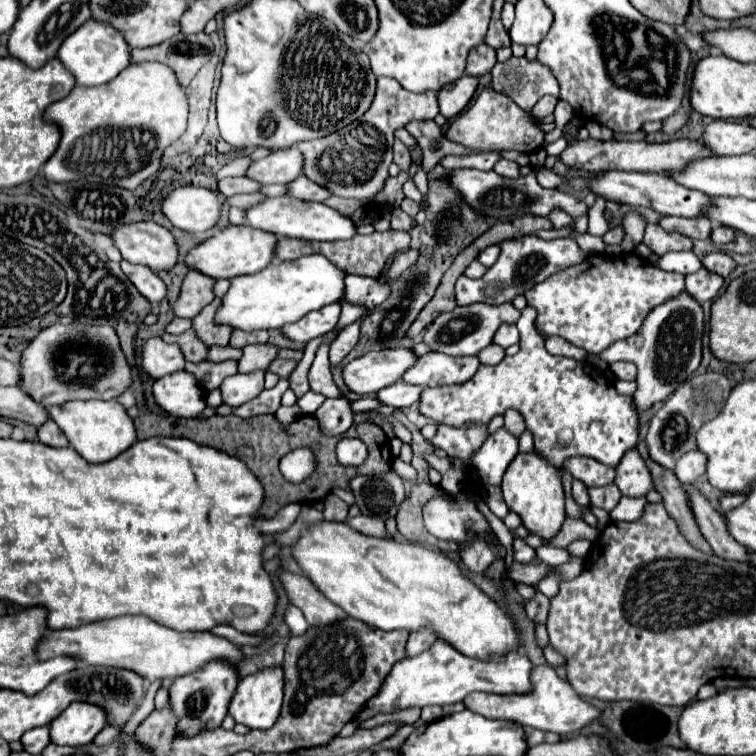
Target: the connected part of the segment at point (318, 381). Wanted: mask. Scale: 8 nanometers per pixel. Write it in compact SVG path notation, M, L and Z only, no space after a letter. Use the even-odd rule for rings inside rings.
M322 342L316 350L314 364L308 372L310 378L310 390L326 396L326 398L342 398L340 390L336 388L332 374L330 374L330 360L328 360L328 346L330 342Z

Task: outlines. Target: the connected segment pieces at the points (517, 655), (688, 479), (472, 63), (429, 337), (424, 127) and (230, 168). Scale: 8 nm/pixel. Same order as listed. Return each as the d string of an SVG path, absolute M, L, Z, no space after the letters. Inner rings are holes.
M436 640L428 650L420 652L418 656L406 658L404 662L398 662L388 678L384 680L380 692L370 698L364 708L356 714L352 722L346 724L346 728L340 732L340 736L352 736L352 732L358 728L358 722L364 718L370 718L378 712L394 712L398 708L408 706L444 706L444 704L456 704L462 702L464 696L470 692L490 692L490 694L528 694L532 690L530 672L532 662L526 654L512 650L506 656L506 662L494 662L494 660L478 660L460 654L454 646L450 646L446 640Z
M694 450L694 452L684 454L676 462L674 474L682 484L694 484L698 480L698 476L704 474L704 470L706 470L706 458L700 450Z
M480 44L478 48L472 48L468 54L468 64L466 64L466 74L470 76L484 76L488 74L496 64L496 52L494 48L488 48L486 44Z
M470 304L470 306L458 306L452 312L440 314L422 336L422 342L430 346L432 352L444 352L448 356L476 356L482 348L492 344L492 336L498 330L500 324L510 322L514 324L520 318L520 312L512 304L500 304L500 306L488 306L488 304Z
M434 120L426 122L410 122L406 130L418 140L418 146L422 150L422 168L426 174L430 174L444 156L456 154L456 156L466 156L466 154L478 154L474 148L464 148L462 144L450 142L446 134L442 132L440 126L436 126Z
M240 156L240 158L236 158L236 160L232 160L230 164L226 164L220 172L218 172L218 180L220 178L226 178L226 176L244 176L244 172L248 170L248 166L250 166L250 158L248 156Z

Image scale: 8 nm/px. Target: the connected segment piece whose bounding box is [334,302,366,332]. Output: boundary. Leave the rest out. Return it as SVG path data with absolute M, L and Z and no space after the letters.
M342 302L342 314L340 314L340 320L338 320L338 324L336 324L334 332L344 330L344 326L348 326L348 324L356 322L356 320L358 320L358 316L362 316L364 312L366 312L366 308L362 308L362 306L352 306L352 304Z

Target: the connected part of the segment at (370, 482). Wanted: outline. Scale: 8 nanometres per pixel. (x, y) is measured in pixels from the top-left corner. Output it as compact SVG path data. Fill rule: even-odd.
M396 472L384 476L356 476L348 480L356 504L364 516L394 518L402 500L406 498L404 482Z

